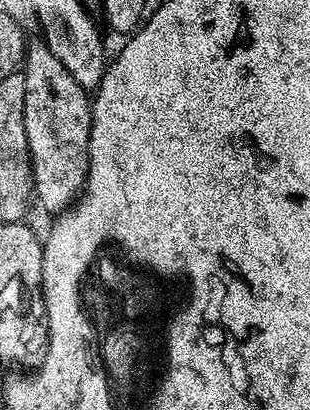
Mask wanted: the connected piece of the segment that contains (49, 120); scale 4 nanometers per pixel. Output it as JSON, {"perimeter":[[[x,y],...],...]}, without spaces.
{"perimeter":[[[41,40],[31,41],[26,48],[26,60],[21,69],[24,76],[24,132],[28,136],[30,160],[34,168],[34,198],[50,213],[57,216],[81,195],[90,167],[90,112],[91,95],[52,56],[52,52]]]}

